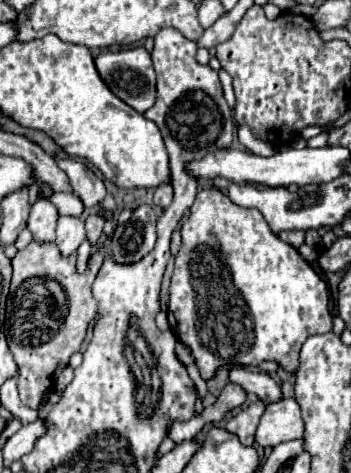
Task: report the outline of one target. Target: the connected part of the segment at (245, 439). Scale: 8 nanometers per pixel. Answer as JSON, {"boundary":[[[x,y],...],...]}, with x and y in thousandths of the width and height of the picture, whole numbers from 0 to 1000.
{"boundary":[[[729,848],[718,852],[707,865],[684,869],[678,877],[667,877],[650,894],[644,894],[644,911],[667,915],[689,941],[718,945],[724,941],[724,915],[741,890],[741,877],[752,873],[752,852]]]}

